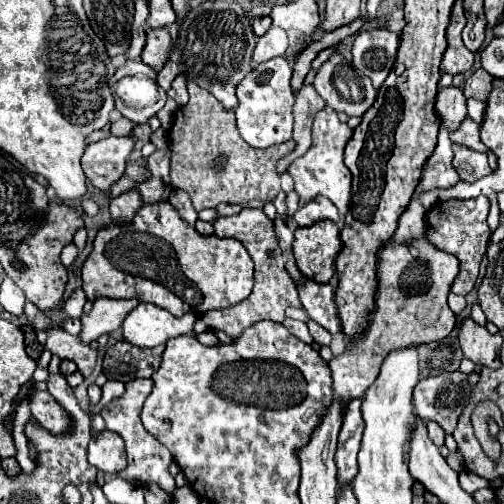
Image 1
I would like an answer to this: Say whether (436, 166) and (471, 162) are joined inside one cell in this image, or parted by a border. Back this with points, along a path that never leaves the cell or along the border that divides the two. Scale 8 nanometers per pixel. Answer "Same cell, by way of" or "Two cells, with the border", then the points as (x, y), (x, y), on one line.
Two cells, with the border (452, 144), (452, 148), (454, 151), (453, 165), (454, 168), (457, 170), (457, 173), (459, 174), (460, 180)

